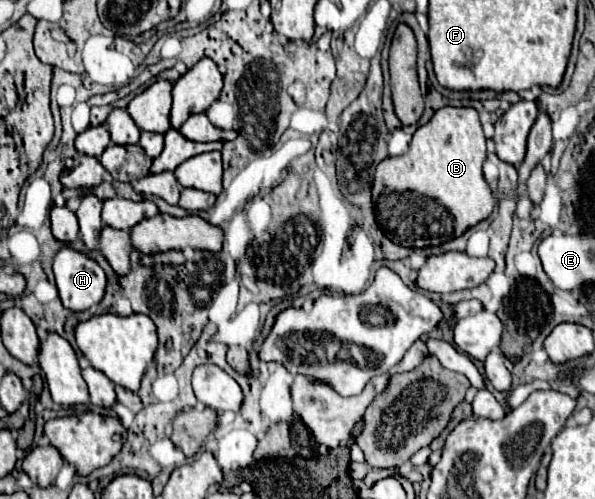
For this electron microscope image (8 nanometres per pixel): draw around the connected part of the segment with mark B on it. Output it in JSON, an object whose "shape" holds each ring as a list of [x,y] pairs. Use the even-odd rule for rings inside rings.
{"shape":[[[441,107],[429,123],[413,133],[409,149],[399,157],[383,159],[375,169],[373,203],[381,231],[403,247],[433,247],[459,237],[465,229],[487,219],[495,207],[495,197],[483,177],[485,135],[479,113],[473,107]]]}

